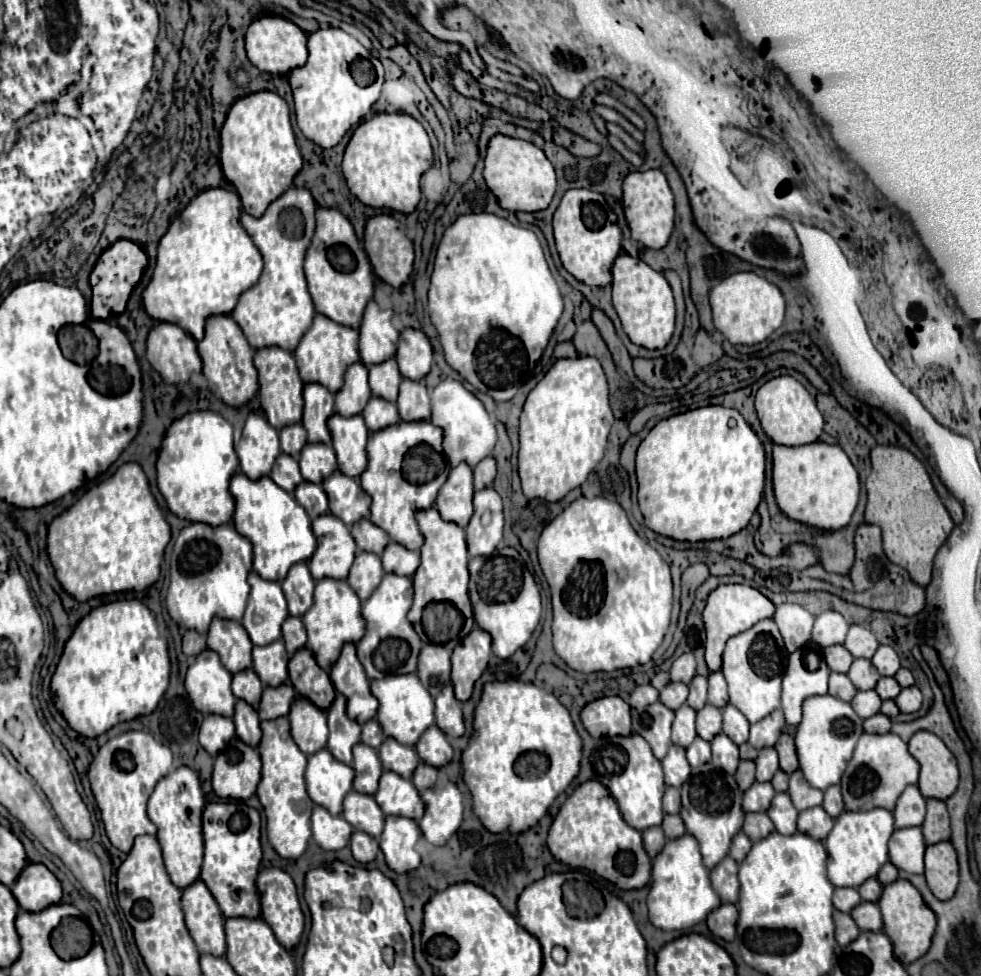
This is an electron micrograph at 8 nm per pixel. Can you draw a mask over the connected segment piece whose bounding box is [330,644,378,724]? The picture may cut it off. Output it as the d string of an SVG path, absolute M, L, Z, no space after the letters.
M344 644L340 658L330 670L330 680L334 688L346 696L346 714L350 720L364 724L376 716L378 700L370 692L370 682L356 658L354 644Z

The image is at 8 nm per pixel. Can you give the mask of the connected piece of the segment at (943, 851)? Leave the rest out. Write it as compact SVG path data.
M950 842L926 846L924 854L926 882L938 900L950 900L958 886L958 860Z

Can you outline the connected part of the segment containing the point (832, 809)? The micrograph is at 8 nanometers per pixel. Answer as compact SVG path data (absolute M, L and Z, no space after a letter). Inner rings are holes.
M830 786L830 788L824 792L822 808L824 808L826 814L832 816L832 818L838 818L838 816L844 812L844 800L842 800L842 796L840 796L840 786Z

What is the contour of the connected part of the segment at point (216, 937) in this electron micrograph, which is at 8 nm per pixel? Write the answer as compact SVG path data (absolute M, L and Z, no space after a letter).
M202 880L192 882L182 888L182 912L186 928L198 946L200 954L224 956L226 952L226 936L224 936L224 916L208 892Z

